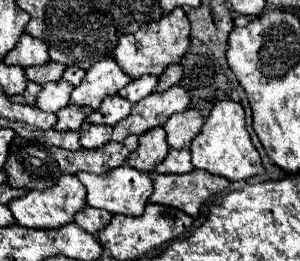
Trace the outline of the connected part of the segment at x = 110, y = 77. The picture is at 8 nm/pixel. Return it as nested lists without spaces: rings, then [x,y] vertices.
[[[107,56],[87,70],[83,82],[71,94],[71,102],[75,106],[91,106],[97,110],[107,94],[117,94],[123,86],[129,84],[129,80],[131,78],[121,72],[119,64]]]

